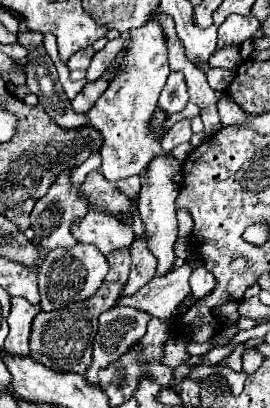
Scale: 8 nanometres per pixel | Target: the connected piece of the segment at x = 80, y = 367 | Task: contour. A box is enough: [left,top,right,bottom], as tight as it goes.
[30,247,132,375]

